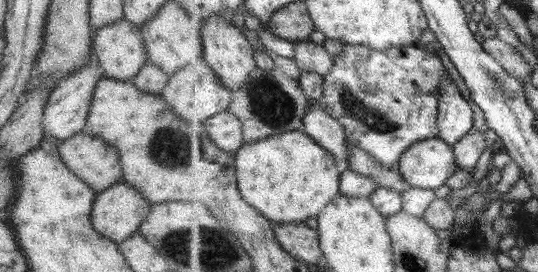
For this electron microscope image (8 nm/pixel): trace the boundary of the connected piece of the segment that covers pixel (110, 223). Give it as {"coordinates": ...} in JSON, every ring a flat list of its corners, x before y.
{"coordinates":[[121,178,96,194,90,212,92,229,119,244,134,234,150,211,148,201]]}

